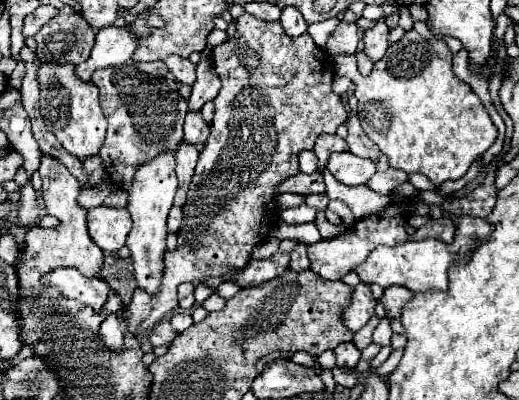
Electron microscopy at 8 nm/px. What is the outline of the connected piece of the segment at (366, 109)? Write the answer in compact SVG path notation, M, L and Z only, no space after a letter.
M415 30L405 32L405 36L391 44L385 56L375 62L371 74L365 78L359 74L356 54L333 56L335 76L345 76L355 84L355 98L359 100L359 120L363 132L379 146L379 150L389 158L389 166L403 170L407 174L421 172L435 186L445 180L459 180L465 176L471 162L493 146L497 140L497 128L483 108L479 96L469 84L461 82L451 70L451 50L443 40L423 40Z

